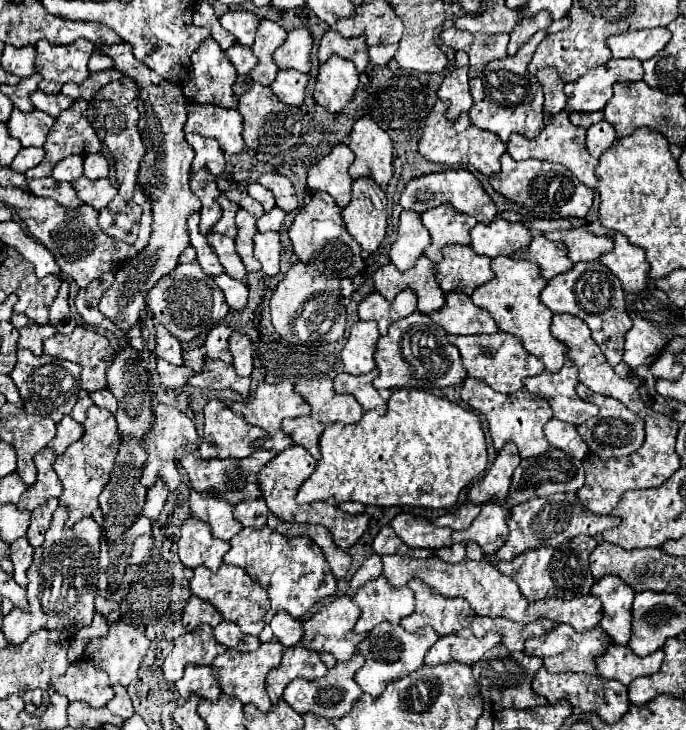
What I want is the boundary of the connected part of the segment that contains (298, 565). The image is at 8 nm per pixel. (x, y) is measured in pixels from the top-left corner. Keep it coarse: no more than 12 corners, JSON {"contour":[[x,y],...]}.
{"contour":[[242,528],[224,564],[258,582],[274,612],[302,618],[336,596],[306,536]]}

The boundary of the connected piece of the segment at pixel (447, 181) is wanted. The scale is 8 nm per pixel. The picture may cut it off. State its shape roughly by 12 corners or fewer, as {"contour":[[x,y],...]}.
{"contour":[[466,170],[414,178],[402,192],[404,210],[418,214],[452,204],[478,222],[496,206]]}

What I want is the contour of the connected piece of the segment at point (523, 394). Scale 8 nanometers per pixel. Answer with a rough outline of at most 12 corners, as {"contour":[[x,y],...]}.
{"contour":[[466,378],[462,400],[484,414],[496,450],[522,458],[548,450],[546,400],[528,390],[500,394]]}

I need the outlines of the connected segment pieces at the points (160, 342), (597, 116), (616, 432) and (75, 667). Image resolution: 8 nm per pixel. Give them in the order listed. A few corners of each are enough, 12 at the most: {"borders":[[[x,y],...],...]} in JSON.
{"borders":[[[164,326],[156,328],[156,354],[182,366],[182,344]],[[570,112],[574,126],[590,128],[604,112]],[[576,386],[600,414],[578,426],[602,460],[636,452],[644,420],[622,402]],[[86,660],[68,666],[50,686],[70,702],[106,706],[108,674]]]}

